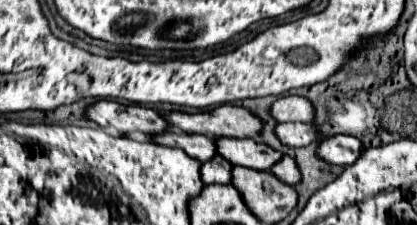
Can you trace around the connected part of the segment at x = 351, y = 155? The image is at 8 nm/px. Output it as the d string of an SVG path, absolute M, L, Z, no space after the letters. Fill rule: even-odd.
M338 134L332 136L328 140L322 140L318 146L318 156L326 158L332 164L340 164L340 166L350 166L360 158L362 152L362 144L346 134Z

